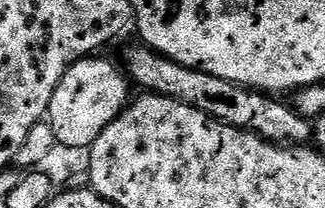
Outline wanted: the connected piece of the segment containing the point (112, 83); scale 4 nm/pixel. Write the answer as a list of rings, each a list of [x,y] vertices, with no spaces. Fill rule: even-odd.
[[[81,59],[71,65],[58,83],[54,99],[50,99],[46,121],[53,129],[57,144],[65,144],[66,147],[92,146],[98,135],[102,135],[102,131],[106,131],[106,127],[110,127],[110,123],[114,123],[114,119],[129,104],[130,81],[121,66],[92,60],[96,59]]]

